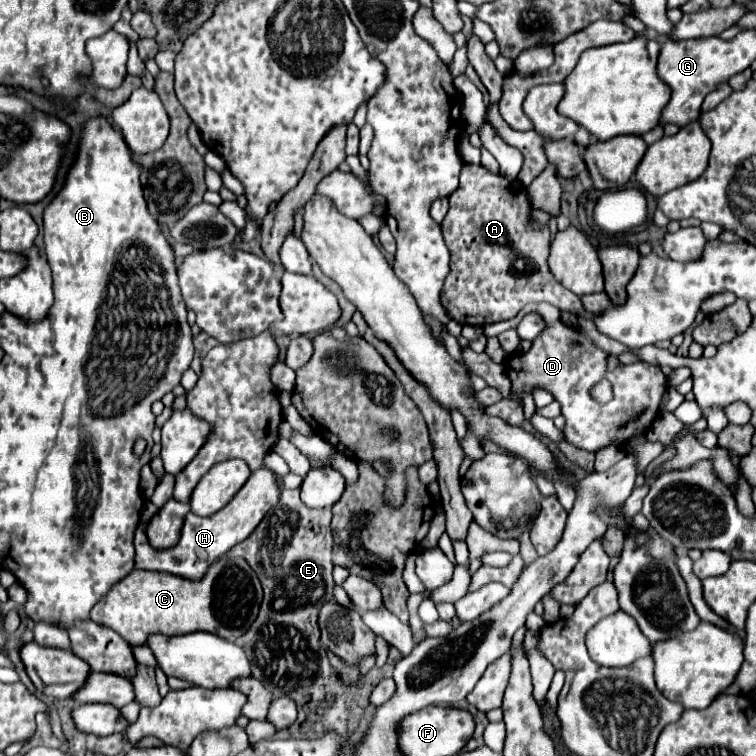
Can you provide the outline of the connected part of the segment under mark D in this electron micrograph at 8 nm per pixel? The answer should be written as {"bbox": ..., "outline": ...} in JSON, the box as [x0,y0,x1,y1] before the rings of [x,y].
{"bbox":[484,302,668,452],"outline":[[[548,302],[528,304],[512,320],[484,326],[484,334],[496,336],[508,328],[516,328],[528,312],[536,312],[538,316],[542,316],[546,328],[540,336],[536,336],[536,340],[532,340],[532,348],[524,356],[516,356],[510,360],[508,378],[511,380],[512,392],[521,403],[503,398],[498,404],[488,406],[484,412],[488,416],[502,418],[506,424],[520,426],[525,420],[523,396],[532,393],[535,388],[544,388],[562,404],[562,416],[566,418],[564,436],[576,448],[582,448],[588,452],[598,452],[610,444],[624,444],[624,442],[630,442],[630,440],[642,436],[652,426],[654,418],[658,416],[662,394],[668,388],[668,378],[662,374],[662,370],[654,364],[646,364],[643,361],[618,365],[613,370],[613,381],[611,381],[614,398],[608,404],[600,406],[590,398],[590,388],[596,382],[600,382],[602,378],[610,376],[610,372],[606,368],[608,354],[604,350],[600,350],[578,328],[566,326],[560,320],[560,310],[556,306],[552,306]]]}

